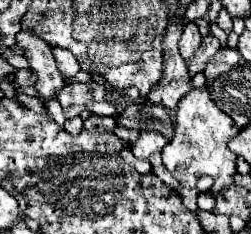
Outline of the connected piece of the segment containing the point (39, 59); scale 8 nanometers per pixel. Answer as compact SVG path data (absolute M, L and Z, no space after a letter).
M20 31L16 35L16 45L24 49L24 57L30 66L34 66L34 73L38 75L34 89L40 93L40 101L46 105L48 101L56 99L56 93L64 87L64 79L56 67L52 47L30 35L30 31Z

